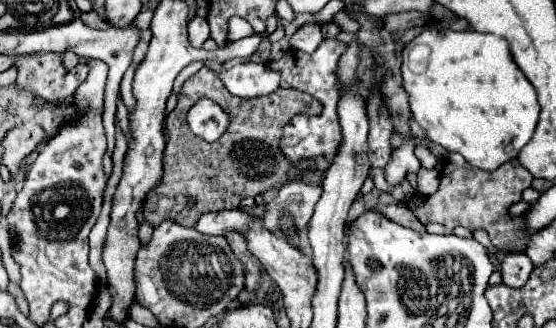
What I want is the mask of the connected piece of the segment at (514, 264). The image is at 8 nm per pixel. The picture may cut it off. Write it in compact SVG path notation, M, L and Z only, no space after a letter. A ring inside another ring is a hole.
M505 252L501 260L501 274L503 274L503 284L511 288L519 288L527 282L529 274L533 270L533 262L525 252Z

